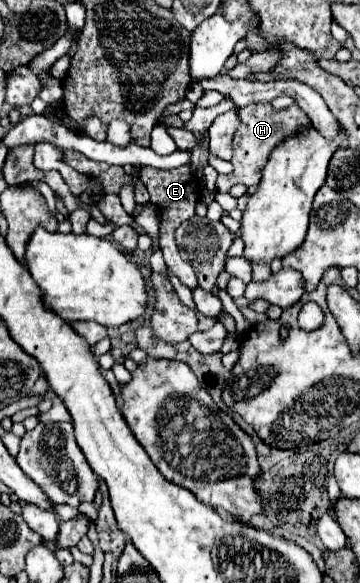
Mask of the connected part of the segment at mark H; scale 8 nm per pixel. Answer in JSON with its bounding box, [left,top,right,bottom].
[216,105,312,193]

